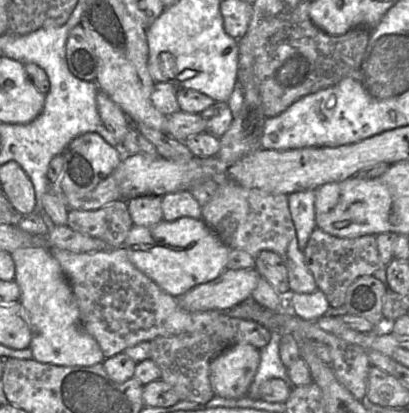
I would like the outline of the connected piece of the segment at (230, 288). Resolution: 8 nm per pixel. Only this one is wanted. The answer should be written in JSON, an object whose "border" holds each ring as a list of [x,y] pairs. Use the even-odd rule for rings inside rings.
{"border":[[[255,268],[239,270],[226,269],[216,279],[199,284],[178,297],[178,302],[183,309],[190,312],[227,310],[251,298],[252,292],[257,287],[261,278],[262,276]]]}

